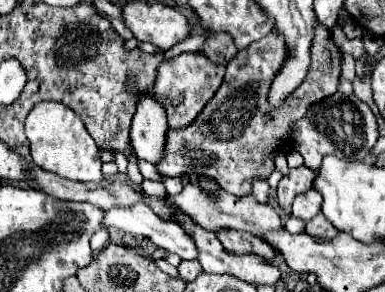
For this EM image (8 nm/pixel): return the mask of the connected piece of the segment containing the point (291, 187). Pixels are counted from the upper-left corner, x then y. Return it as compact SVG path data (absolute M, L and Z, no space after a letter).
M301 165L301 167L297 167L297 169L289 169L289 173L279 181L277 201L279 201L279 205L283 207L285 213L289 213L289 207L291 207L295 195L305 193L307 189L311 189L315 175L317 175L317 173L315 173L313 169Z

